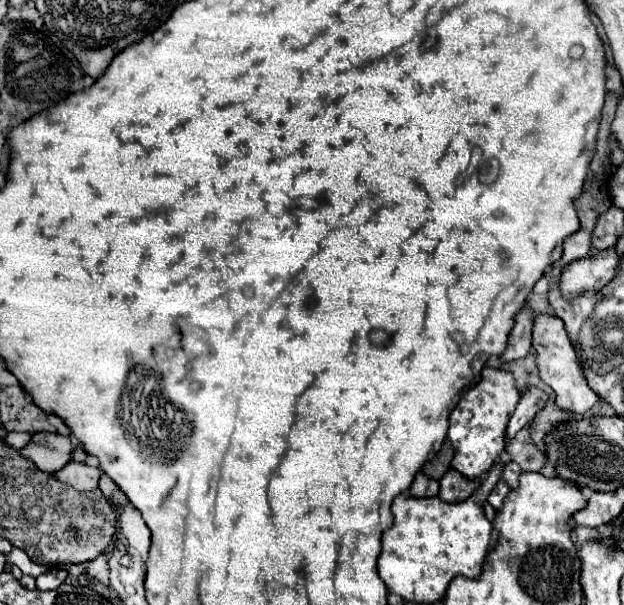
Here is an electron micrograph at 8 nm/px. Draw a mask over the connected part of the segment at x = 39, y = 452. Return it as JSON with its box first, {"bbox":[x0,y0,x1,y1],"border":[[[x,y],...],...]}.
{"bbox":[20,433,74,473],"border":[[[36,433],[30,439],[30,445],[26,445],[20,453],[24,457],[32,459],[38,469],[44,469],[46,473],[56,473],[62,469],[68,461],[72,461],[74,445],[70,437],[58,435],[58,433]]]}

